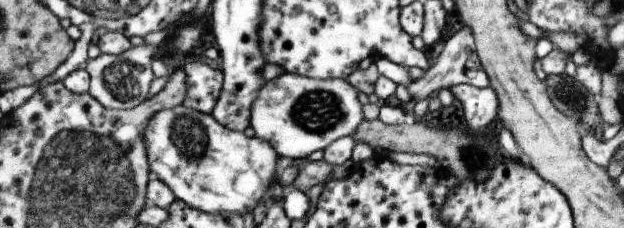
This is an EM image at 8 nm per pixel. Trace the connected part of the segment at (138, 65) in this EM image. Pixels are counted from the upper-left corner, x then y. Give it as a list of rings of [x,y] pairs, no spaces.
[[[149,45],[130,46],[118,55],[100,53],[96,58],[90,59],[84,69],[89,77],[87,94],[106,109],[132,109],[138,106],[147,99],[154,79],[150,65],[153,58],[153,47]]]

